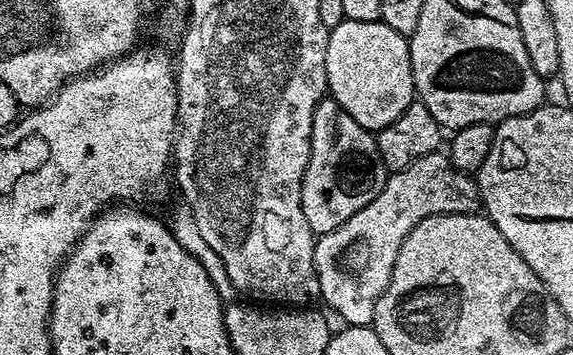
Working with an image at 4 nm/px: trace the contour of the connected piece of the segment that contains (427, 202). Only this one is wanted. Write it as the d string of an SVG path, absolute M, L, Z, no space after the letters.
M445 151L424 154L424 158L416 158L416 162L408 167L389 173L380 194L376 194L376 198L372 198L364 210L356 210L356 214L352 214L344 226L336 226L336 230L323 232L315 239L314 265L322 291L321 299L338 315L343 315L350 326L373 325L376 302L380 302L380 294L384 294L392 278L392 266L396 266L396 254L404 238L408 238L408 234L412 234L414 227L424 222L424 218L436 214L468 214L478 212L479 208L480 197L475 177L456 167Z

